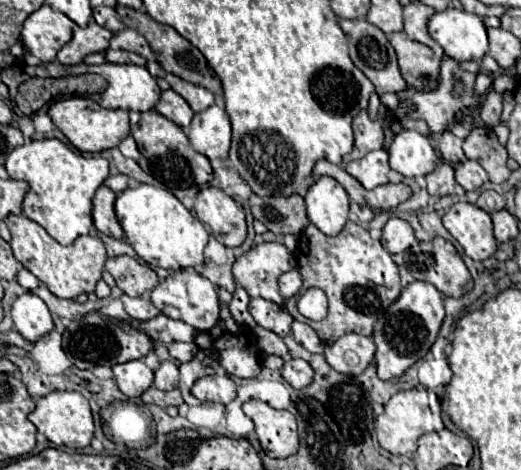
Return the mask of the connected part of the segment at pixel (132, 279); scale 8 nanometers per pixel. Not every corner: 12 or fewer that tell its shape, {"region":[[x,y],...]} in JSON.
{"region":[[128,255],[106,269],[128,297],[148,295],[158,275]]}

